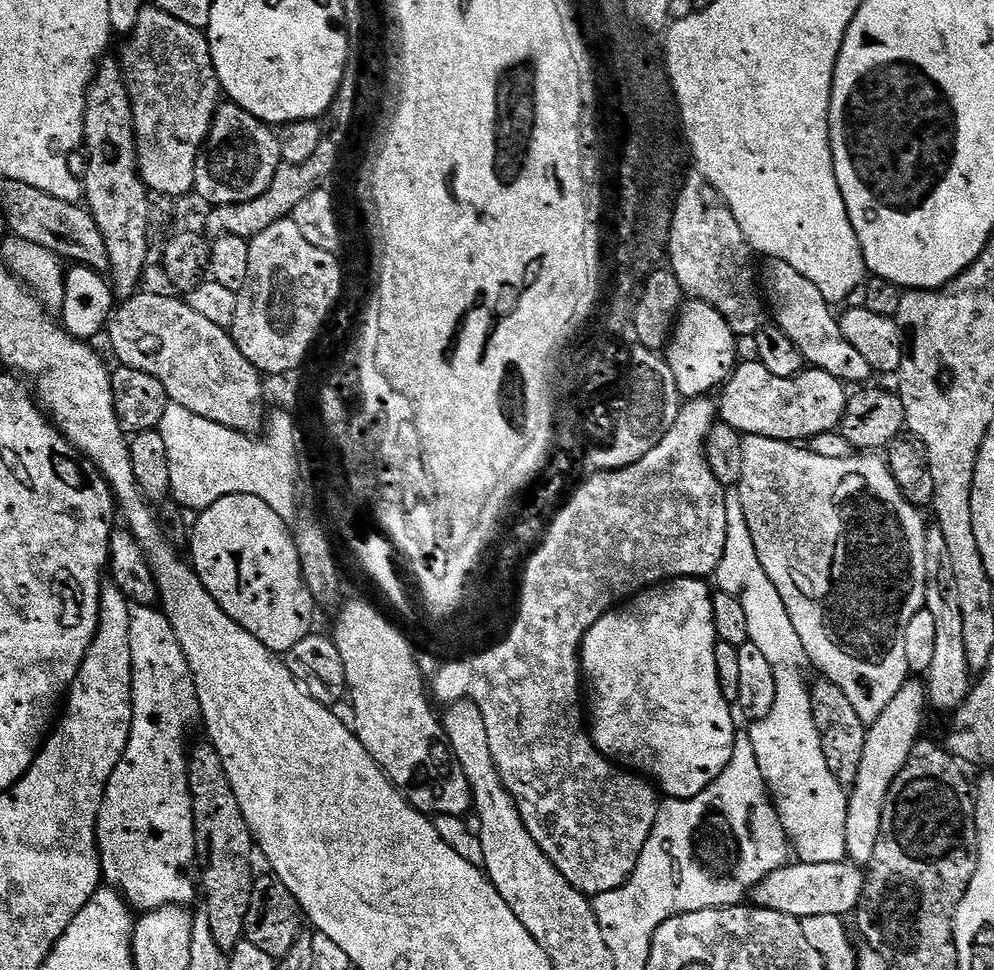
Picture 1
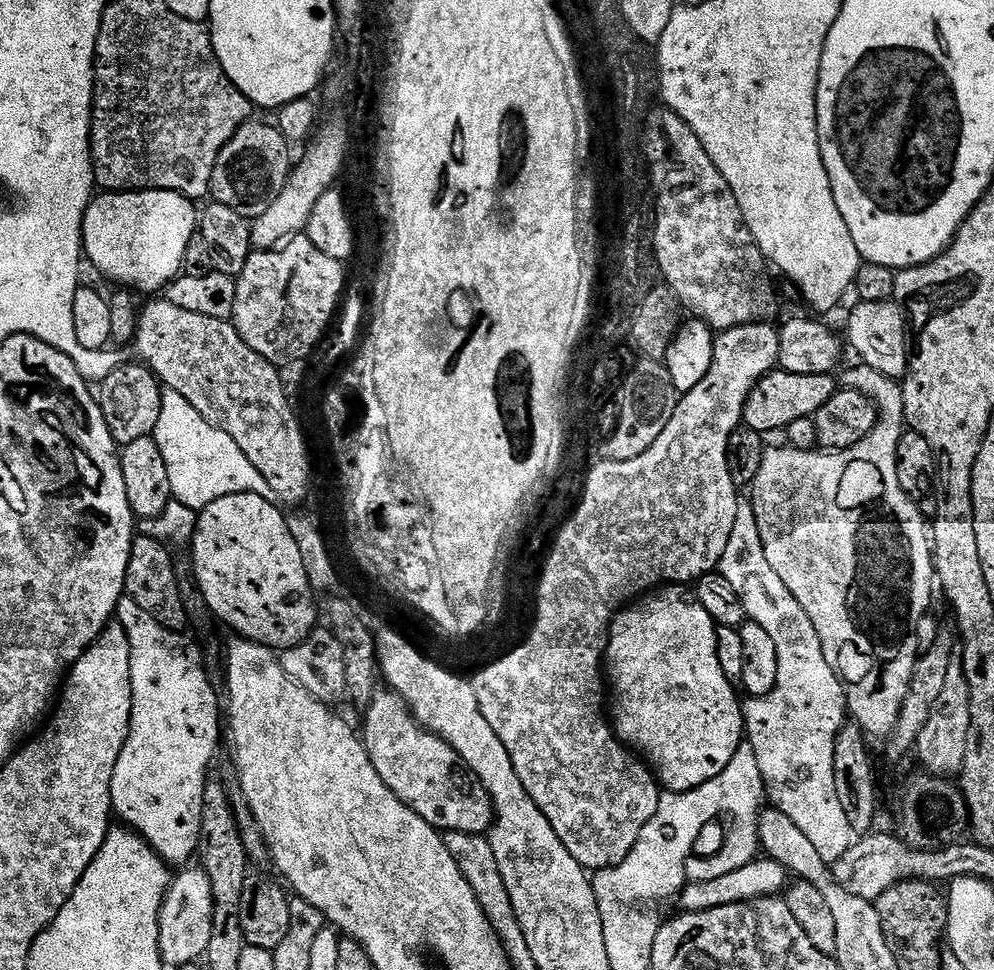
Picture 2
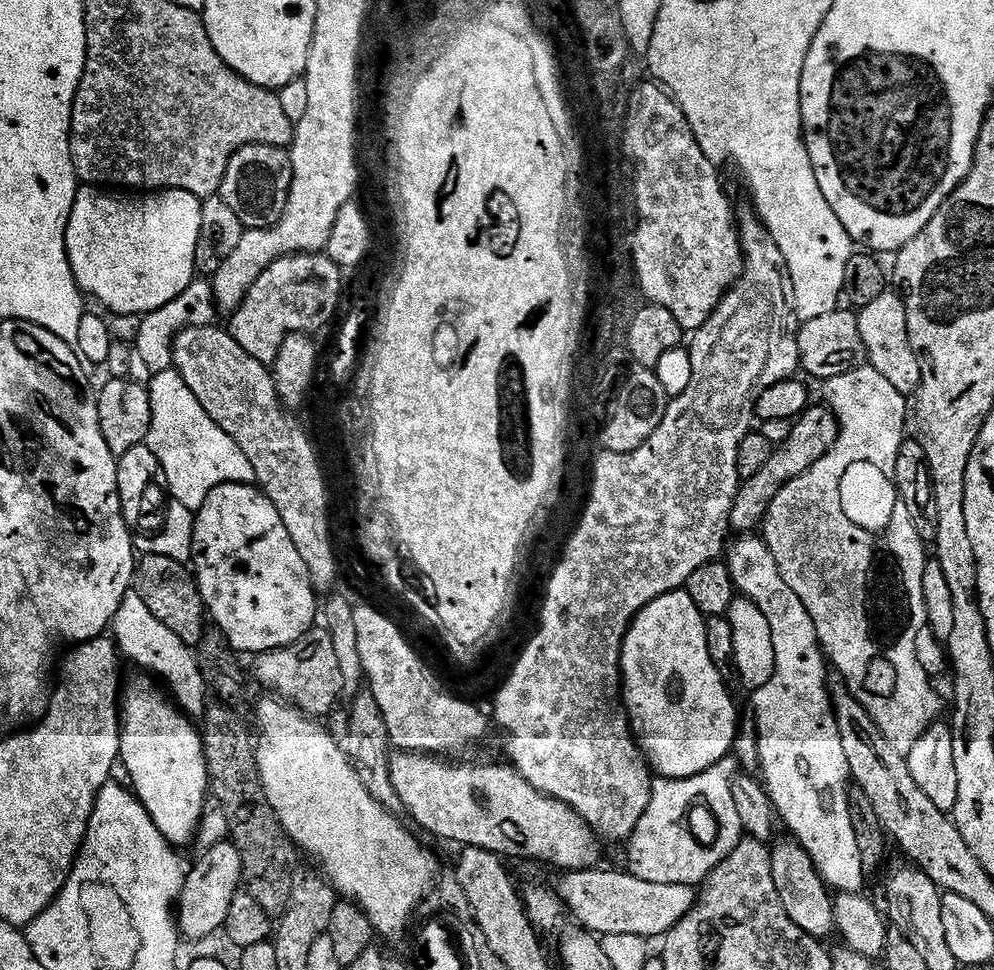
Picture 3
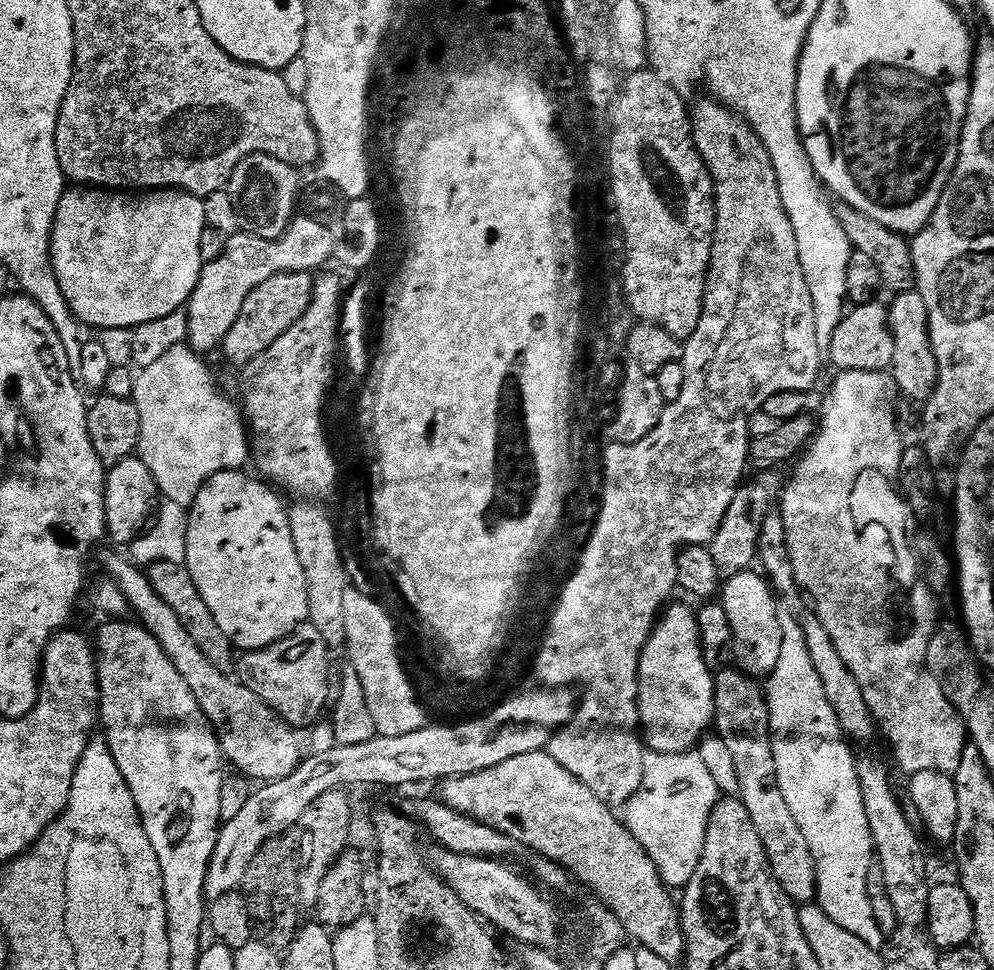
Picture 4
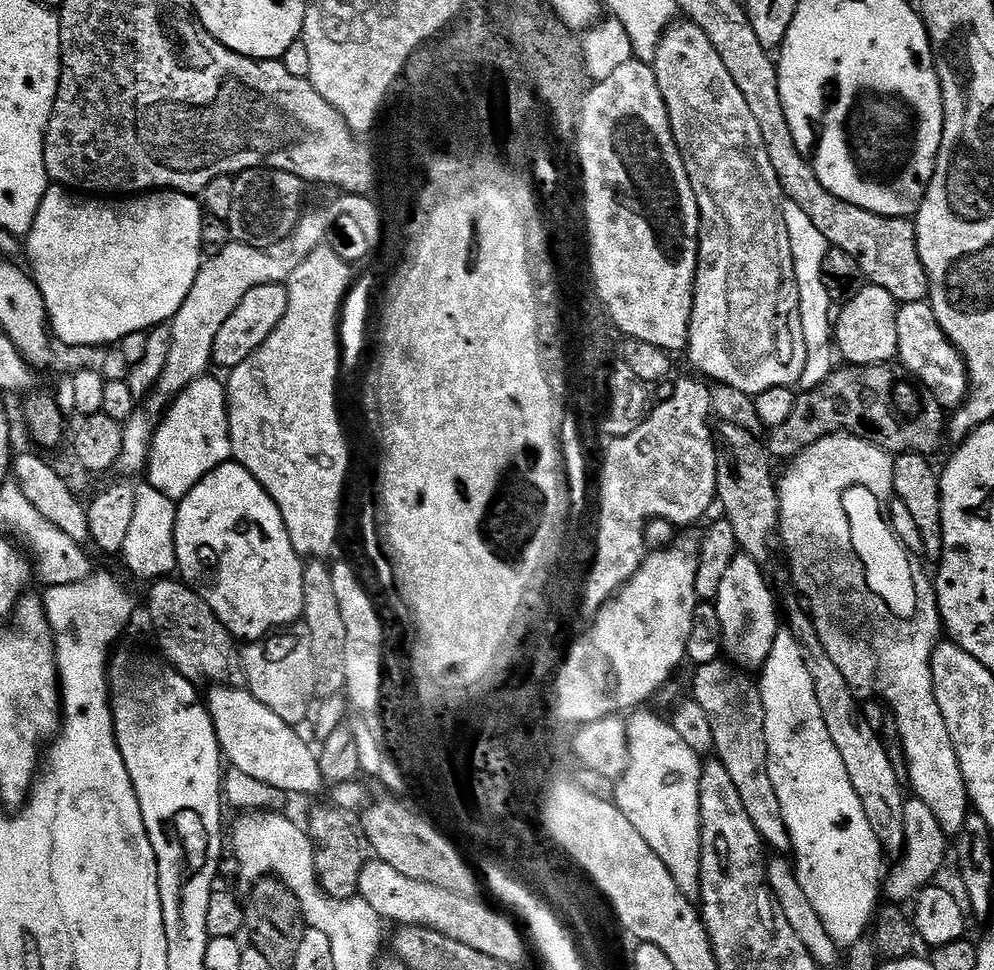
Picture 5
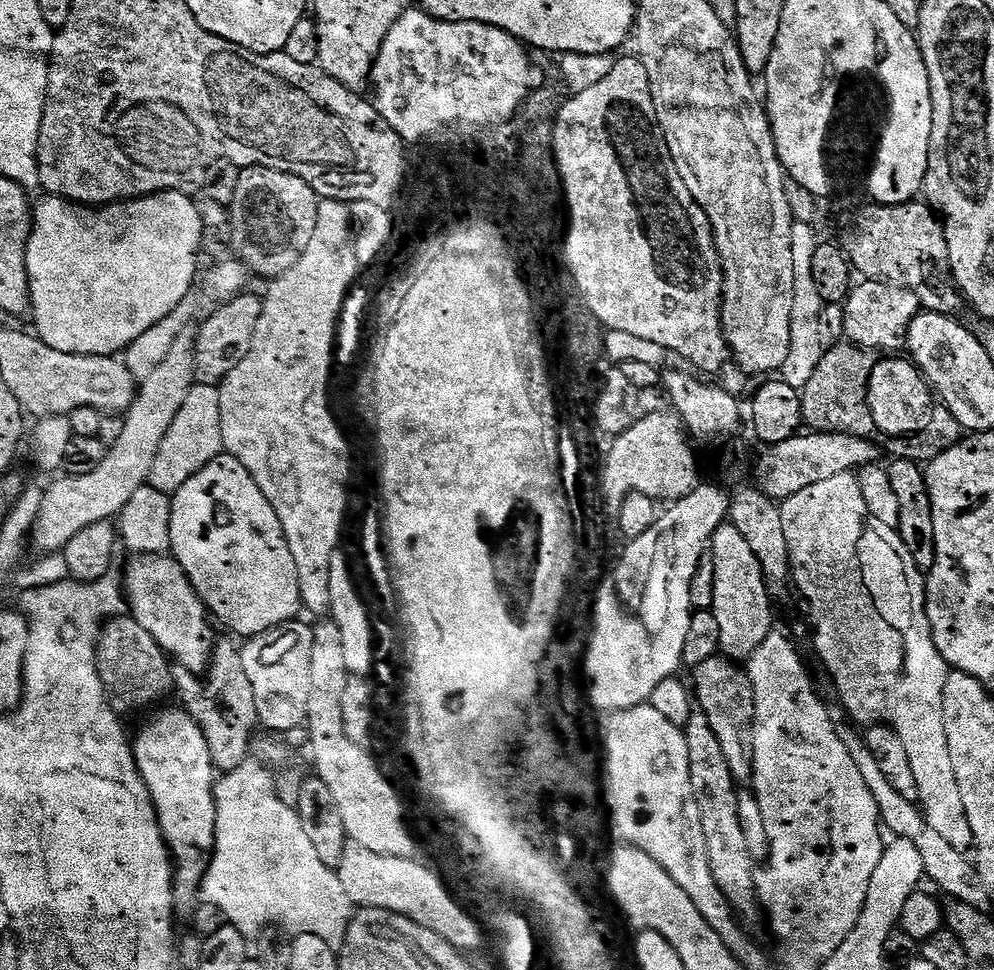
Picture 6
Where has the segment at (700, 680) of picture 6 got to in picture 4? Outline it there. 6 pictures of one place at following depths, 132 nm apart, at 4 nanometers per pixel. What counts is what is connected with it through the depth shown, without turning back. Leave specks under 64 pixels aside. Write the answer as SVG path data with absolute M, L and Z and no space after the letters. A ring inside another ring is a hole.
M725 666L715 673L714 721L715 735L726 742L734 758L734 770L738 773L739 799L754 821L754 830L762 838L770 870L782 891L790 897L792 903L801 906L816 900L816 859L806 846L798 822L782 798L778 786L778 766L774 766L774 746L772 745L772 727L768 713L768 697L765 689L760 688L753 677L746 675L735 666Z

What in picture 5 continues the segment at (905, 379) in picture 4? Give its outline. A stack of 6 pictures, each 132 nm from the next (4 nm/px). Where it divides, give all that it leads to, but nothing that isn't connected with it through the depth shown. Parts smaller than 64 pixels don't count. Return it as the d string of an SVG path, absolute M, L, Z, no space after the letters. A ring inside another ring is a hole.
M919 300L900 304L897 310L898 360L905 373L917 376L928 387L928 396L937 400L945 410L955 410L968 397L968 367L962 354L946 338L942 326L934 318L931 304Z

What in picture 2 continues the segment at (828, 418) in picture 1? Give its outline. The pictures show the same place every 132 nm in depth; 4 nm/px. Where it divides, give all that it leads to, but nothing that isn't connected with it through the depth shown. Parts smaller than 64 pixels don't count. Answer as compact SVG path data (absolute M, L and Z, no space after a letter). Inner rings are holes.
M773 370L763 376L750 390L750 398L744 407L743 423L761 434L778 433L785 430L792 422L808 417L815 417L826 402L838 391L838 380L835 375L796 374L783 370Z

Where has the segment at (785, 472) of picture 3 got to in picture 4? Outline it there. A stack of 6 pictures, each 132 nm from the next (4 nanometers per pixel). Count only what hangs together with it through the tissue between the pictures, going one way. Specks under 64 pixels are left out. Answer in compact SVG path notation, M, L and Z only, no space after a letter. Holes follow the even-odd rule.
M776 470L761 471L752 481L749 479L736 489L734 498L730 502L730 510L726 510L722 526L718 526L718 534L714 534L712 543L707 545L720 578L747 572L757 563L756 542L760 537L760 527L764 517L769 513L768 506L775 505L782 492L782 480L780 484L779 474L780 472Z

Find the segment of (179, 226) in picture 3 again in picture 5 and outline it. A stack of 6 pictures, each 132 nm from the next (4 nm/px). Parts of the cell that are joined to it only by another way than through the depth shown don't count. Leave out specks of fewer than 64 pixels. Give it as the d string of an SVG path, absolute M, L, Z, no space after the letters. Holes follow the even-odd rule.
M52 184L47 190L46 194L42 198L42 202L38 206L38 214L34 218L34 226L30 229L26 237L26 252L28 248L28 264L30 269L30 275L35 280L38 290L42 294L42 298L46 302L46 310L48 311L48 322L50 325L50 332L57 341L60 340L64 344L69 344L72 348L100 348L103 344L105 346L116 346L126 338L128 334L134 334L135 332L145 332L149 330L159 329L161 326L167 325L171 321L172 317L176 315L177 310L182 306L182 302L186 302L186 294L190 294L190 286L194 286L194 278L198 274L200 265L202 263L202 253L200 250L200 243L202 242L202 218L205 216L205 211L202 207L201 201L197 199L195 195L186 192L173 192L171 190L157 190L149 192L147 194L136 194L131 198L85 198L80 194L69 194L66 189L60 184Z

